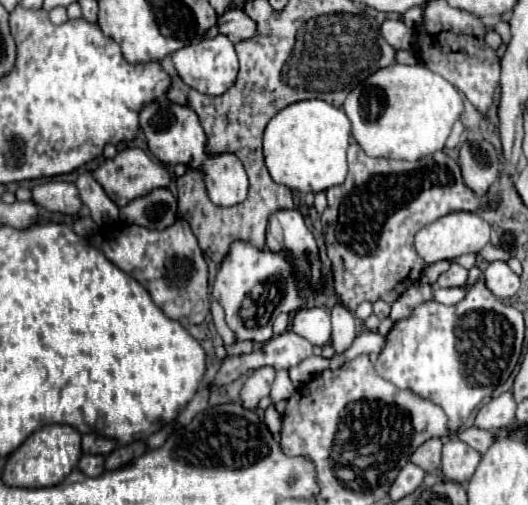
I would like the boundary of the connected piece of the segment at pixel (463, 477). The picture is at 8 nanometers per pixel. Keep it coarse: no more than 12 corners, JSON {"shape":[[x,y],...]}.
{"shape":[[446,439],[442,473],[464,483],[474,475],[480,453],[464,441]]}

